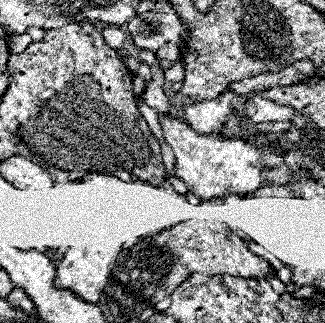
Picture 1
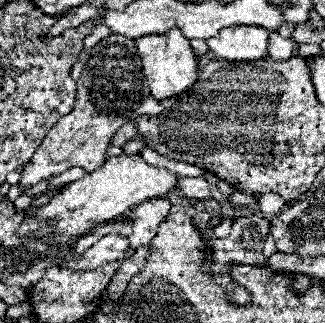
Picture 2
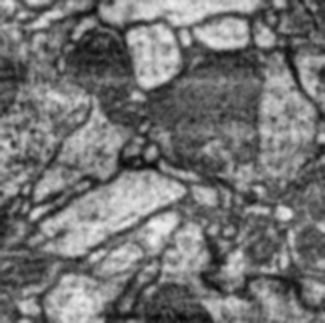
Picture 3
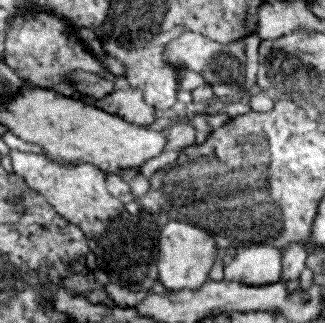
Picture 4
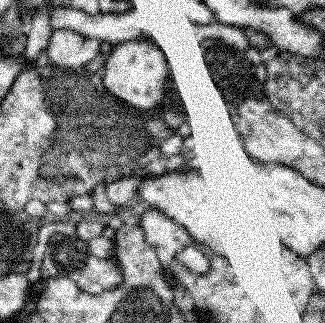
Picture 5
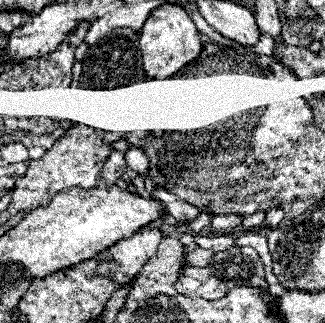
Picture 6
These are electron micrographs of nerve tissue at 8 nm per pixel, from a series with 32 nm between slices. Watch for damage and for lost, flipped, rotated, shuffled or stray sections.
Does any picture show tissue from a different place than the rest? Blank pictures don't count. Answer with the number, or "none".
none

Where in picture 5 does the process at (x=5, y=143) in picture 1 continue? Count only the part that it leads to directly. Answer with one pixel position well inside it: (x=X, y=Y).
(x=40, y=33)

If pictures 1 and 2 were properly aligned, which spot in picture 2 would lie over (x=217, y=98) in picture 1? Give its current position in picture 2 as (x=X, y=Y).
(x=155, y=230)

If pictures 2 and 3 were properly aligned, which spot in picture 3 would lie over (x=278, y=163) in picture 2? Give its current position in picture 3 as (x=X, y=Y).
(x=263, y=154)

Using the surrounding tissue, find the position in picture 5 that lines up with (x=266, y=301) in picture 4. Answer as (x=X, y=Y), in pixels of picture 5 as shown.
(x=64, y=14)

